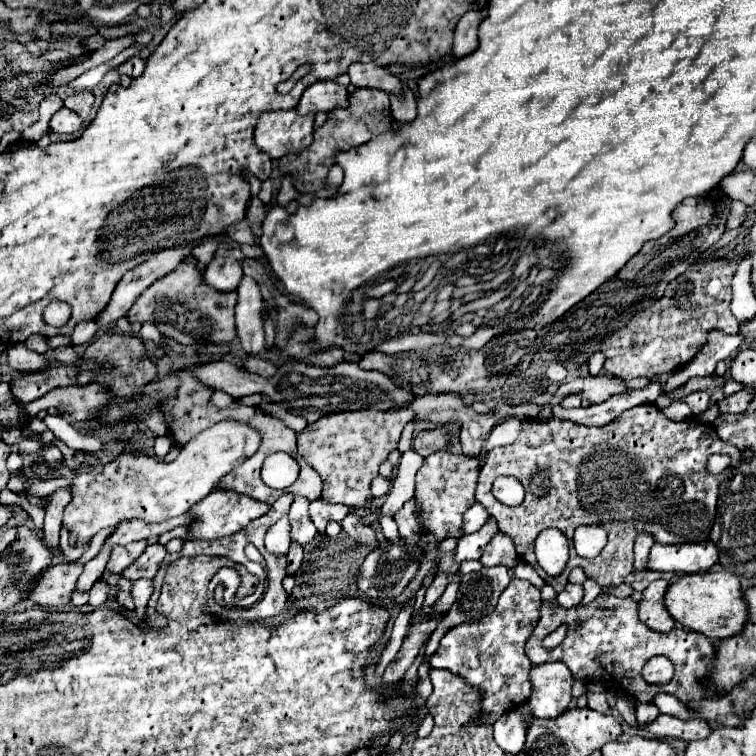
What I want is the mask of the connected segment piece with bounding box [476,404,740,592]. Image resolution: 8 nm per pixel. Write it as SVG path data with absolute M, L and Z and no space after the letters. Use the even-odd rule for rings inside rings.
M654 404L634 406L602 428L582 426L582 424L574 424L570 420L558 420L558 418L550 418L544 422L524 420L522 434L518 436L514 444L494 448L492 452L486 454L484 464L480 468L476 500L482 506L486 506L490 516L498 520L500 532L508 534L514 540L518 556L530 566L534 566L540 578L548 582L556 592L564 588L564 584L568 582L570 570L576 566L582 566L586 576L594 578L600 586L618 586L632 572L630 554L638 534L646 532L654 536L654 540L660 544L684 544L684 542L708 540L708 534L712 530L712 522L716 516L718 486L722 482L722 476L712 476L706 472L706 460L710 454L730 454L732 468L740 464L740 450L720 440L712 424L710 426L702 424L696 418L686 418L682 422L668 420ZM496 476L514 476L516 480L520 480L526 492L526 498L520 506L506 508L504 504L494 500L492 482ZM582 524L596 524L608 532L606 546L602 548L600 556L592 560L580 558L574 552L572 534L574 534L574 528ZM546 528L562 530L562 534L570 542L570 560L564 572L554 578L548 578L544 570L538 570L538 562L534 558L534 540L540 534L540 530L546 530Z

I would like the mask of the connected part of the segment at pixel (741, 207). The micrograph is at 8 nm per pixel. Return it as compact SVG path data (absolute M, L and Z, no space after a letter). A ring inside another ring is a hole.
M734 200L734 202L732 202L732 214L730 214L728 222L726 222L726 228L728 228L728 230L738 228L738 226L744 222L744 216L746 216L746 204Z

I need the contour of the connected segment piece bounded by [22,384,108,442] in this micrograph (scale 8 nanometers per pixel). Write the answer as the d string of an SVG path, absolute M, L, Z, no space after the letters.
M74 384L74 386L56 388L52 394L46 394L42 398L26 404L28 422L26 422L26 426L22 426L22 436L30 438L34 442L40 442L40 434L34 434L30 430L30 422L40 410L56 408L58 414L62 414L66 410L68 420L80 422L80 420L92 420L92 410L100 410L100 406L104 406L104 402L108 402L108 394L98 384L86 384L86 386Z

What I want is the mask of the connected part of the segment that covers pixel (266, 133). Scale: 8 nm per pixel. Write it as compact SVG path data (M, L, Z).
M270 110L260 114L254 140L262 152L270 154L270 158L280 158L292 150L310 146L312 130L314 114L300 116L296 110Z

